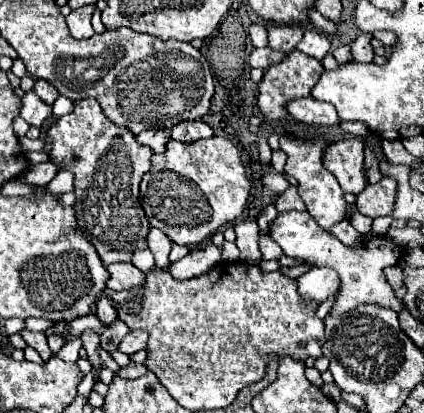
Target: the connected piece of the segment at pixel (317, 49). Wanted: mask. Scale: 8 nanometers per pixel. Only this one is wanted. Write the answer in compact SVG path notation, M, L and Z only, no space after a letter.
M305 31L305 35L303 35L303 39L301 39L301 43L299 43L297 49L321 61L321 59L329 53L331 43L329 43L329 39L327 39L323 33L319 33L319 31Z

